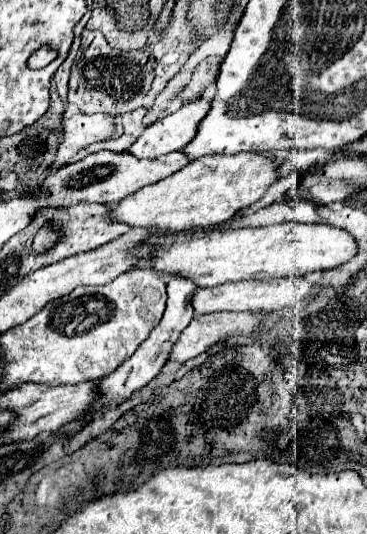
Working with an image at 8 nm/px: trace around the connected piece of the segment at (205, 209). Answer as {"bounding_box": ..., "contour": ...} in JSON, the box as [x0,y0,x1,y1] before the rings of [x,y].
{"bounding_box":[109,153,279,233],"contour":[[[261,153],[211,155],[191,161],[175,175],[143,187],[139,193],[125,197],[109,213],[111,219],[131,227],[157,227],[171,233],[193,231],[199,227],[219,227],[239,209],[257,203],[267,189],[279,179],[277,165]]]}

